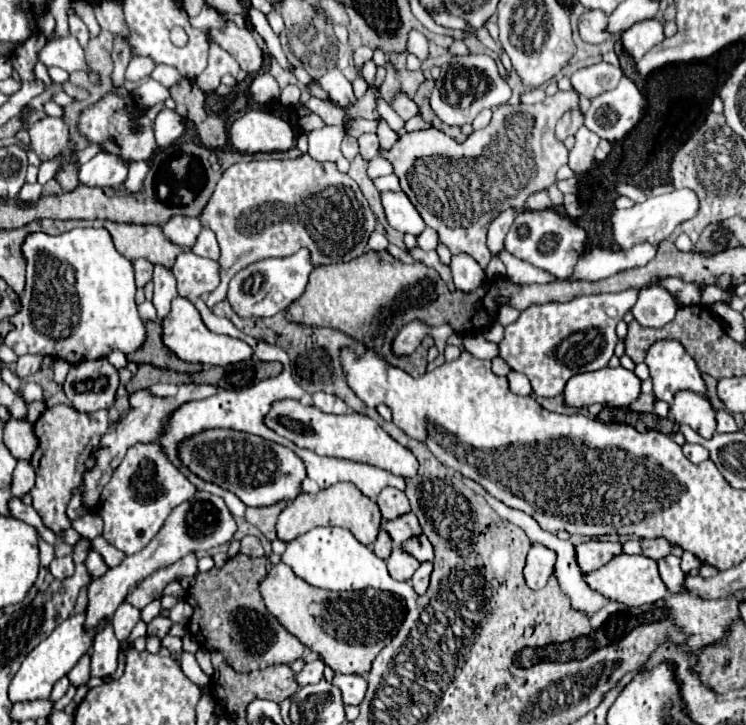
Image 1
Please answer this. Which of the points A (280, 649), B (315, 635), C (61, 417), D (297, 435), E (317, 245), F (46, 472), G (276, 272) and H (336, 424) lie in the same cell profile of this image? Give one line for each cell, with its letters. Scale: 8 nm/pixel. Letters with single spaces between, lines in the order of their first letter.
A
B
C F
D H
E
G

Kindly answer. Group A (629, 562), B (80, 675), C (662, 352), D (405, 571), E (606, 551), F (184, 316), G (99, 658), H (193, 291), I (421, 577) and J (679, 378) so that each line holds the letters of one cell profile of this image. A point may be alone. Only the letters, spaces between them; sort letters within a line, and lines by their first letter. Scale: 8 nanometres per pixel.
A
B
C J
D
E
F
G
H
I

